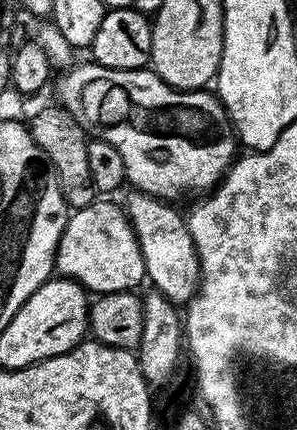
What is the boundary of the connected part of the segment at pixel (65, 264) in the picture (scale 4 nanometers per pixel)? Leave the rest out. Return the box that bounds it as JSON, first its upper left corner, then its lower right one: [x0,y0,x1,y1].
[54,201,146,295]

